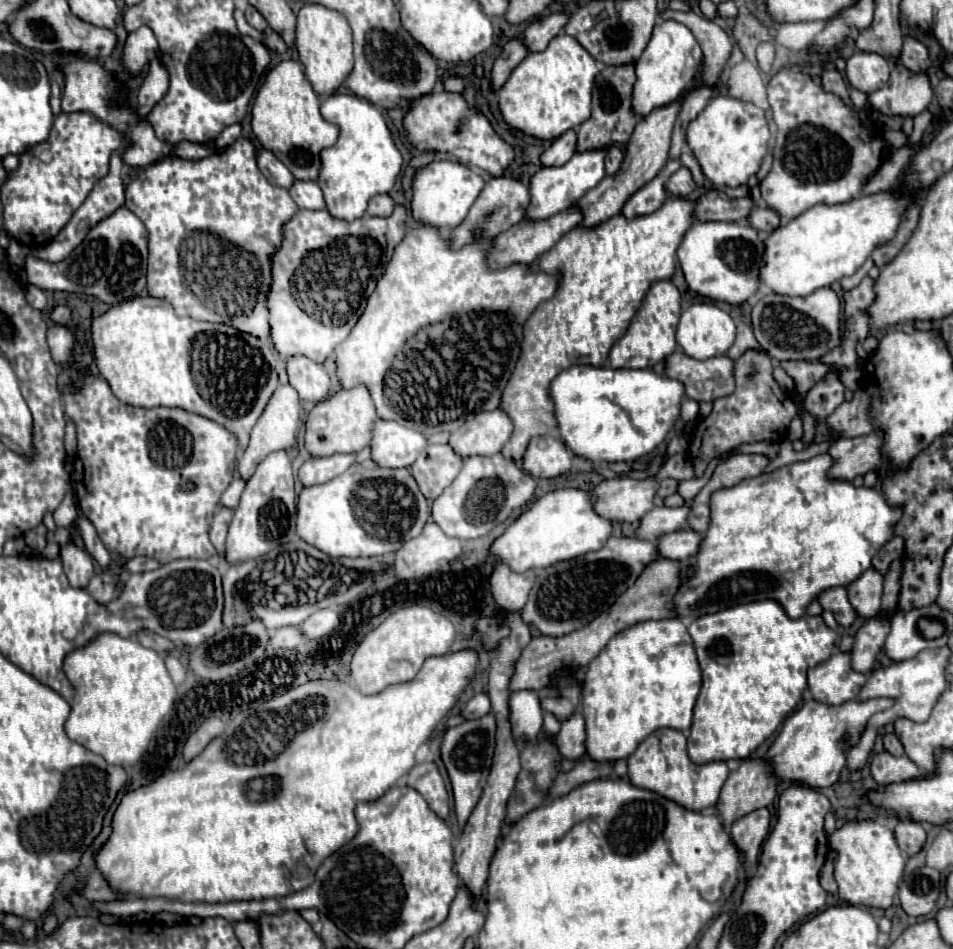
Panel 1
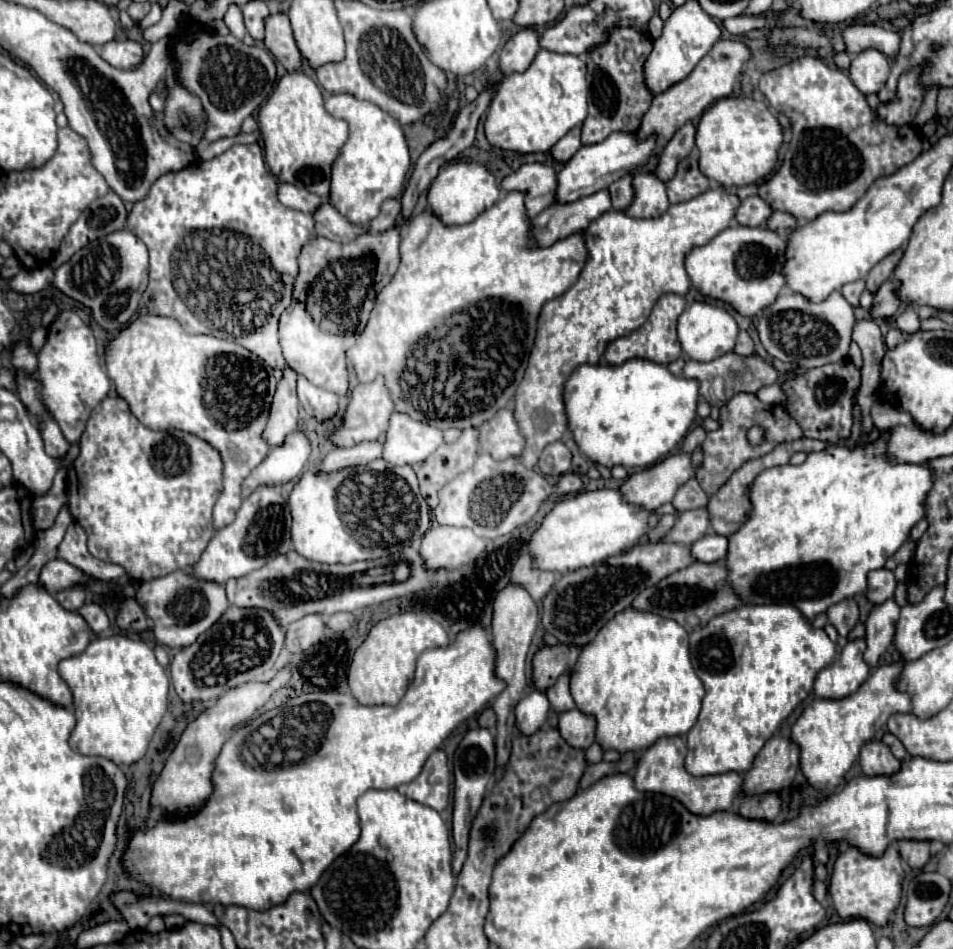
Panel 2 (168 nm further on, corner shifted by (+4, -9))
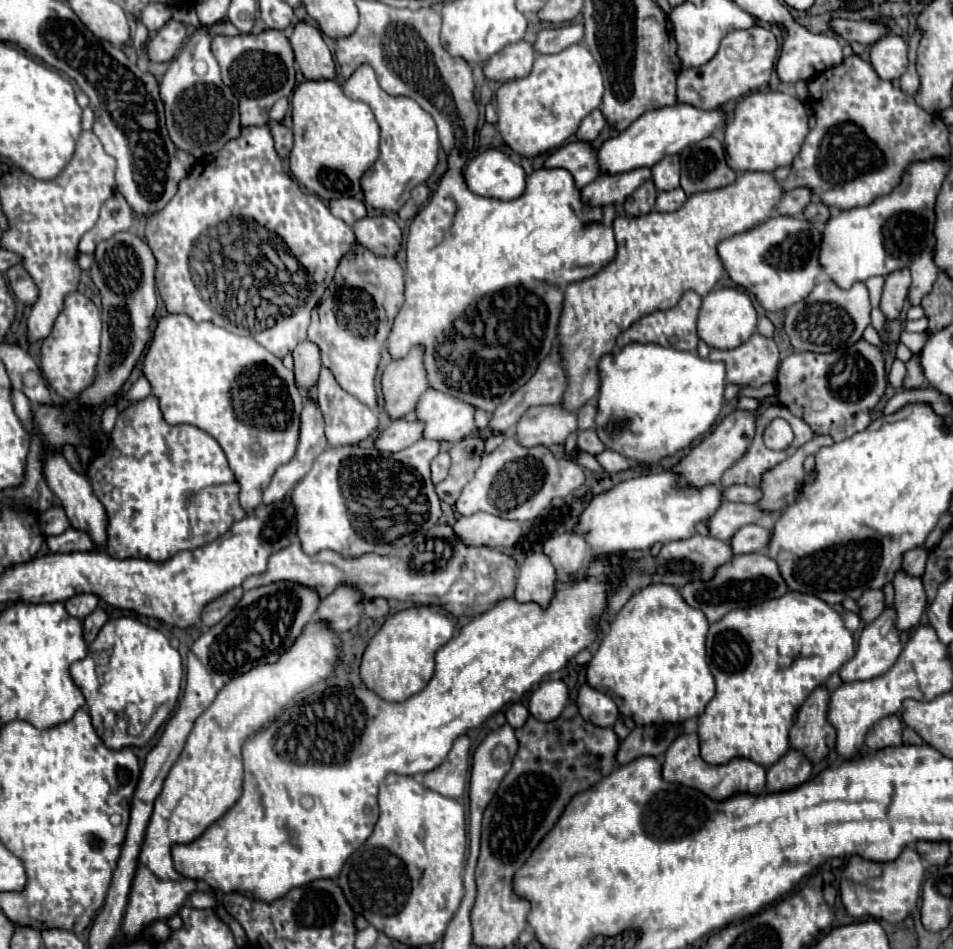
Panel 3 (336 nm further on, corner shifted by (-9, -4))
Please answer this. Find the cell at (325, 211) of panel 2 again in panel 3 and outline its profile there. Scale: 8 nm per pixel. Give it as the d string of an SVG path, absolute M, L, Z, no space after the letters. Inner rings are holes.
M365 217L353 225L357 241L377 257L397 257L401 249L401 229L387 217Z

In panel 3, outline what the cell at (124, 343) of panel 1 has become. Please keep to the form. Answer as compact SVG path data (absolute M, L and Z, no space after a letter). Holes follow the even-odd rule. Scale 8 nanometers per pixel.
M165 315L159 319L153 341L145 353L143 373L149 379L153 393L159 397L165 421L169 425L189 423L215 437L239 481L241 507L247 511L259 507L263 489L269 485L277 467L291 461L297 449L299 417L305 395L295 385L295 373L253 337L235 335L213 323L197 323L187 315Z

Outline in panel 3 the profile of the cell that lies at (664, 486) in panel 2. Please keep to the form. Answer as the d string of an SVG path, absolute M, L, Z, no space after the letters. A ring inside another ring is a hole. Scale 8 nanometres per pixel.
M735 409L729 413L697 447L691 449L687 457L681 459L681 463L673 469L683 475L683 479L689 485L711 485L721 479L721 475L735 463L739 461L745 451L749 449L757 429L757 411L745 411L745 409Z

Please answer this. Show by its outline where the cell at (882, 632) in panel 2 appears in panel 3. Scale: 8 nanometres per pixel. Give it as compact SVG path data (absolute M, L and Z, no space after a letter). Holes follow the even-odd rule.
M903 569L893 579L895 587L895 609L897 609L897 629L907 631L917 627L925 611L925 589L919 577L907 575Z

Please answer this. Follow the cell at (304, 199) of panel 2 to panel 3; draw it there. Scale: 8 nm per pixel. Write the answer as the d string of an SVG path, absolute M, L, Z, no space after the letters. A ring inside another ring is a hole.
M333 199L329 201L329 209L335 217L343 219L349 227L359 221L359 217L367 217L367 209L363 201L357 199Z

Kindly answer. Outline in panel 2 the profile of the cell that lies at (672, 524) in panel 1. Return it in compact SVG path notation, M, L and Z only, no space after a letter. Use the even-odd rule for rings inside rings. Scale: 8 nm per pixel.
M696 508L696 510L682 512L678 516L674 528L668 530L660 540L662 542L682 542L684 546L690 546L708 532L710 532L708 512L706 512L706 508Z

